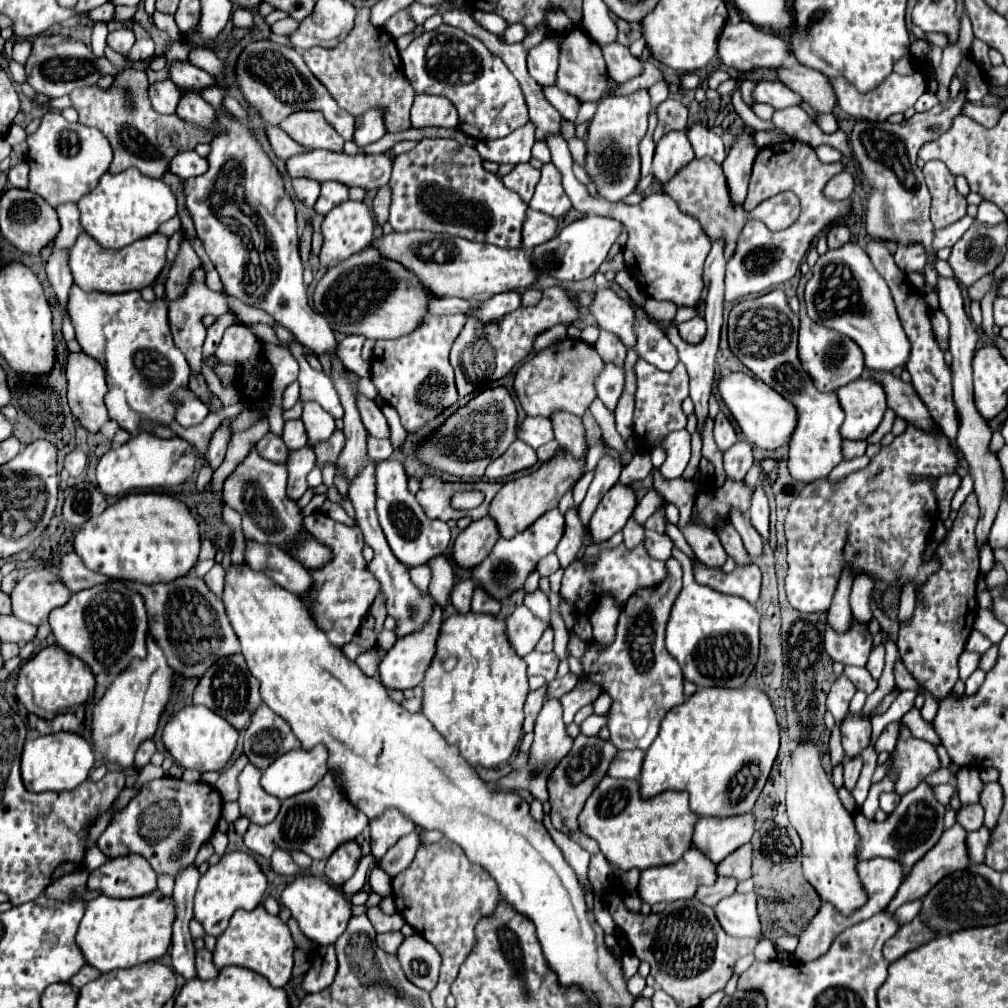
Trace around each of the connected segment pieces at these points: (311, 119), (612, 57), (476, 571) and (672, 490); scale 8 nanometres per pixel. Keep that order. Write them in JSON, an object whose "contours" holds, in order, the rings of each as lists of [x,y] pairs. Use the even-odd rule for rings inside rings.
{"contours":[[[[300,110],[286,116],[280,122],[280,128],[306,148],[330,148],[334,152],[342,152],[344,138],[340,138],[340,134],[326,122],[320,112]]],[[[614,42],[608,46],[602,46],[602,52],[604,52],[606,66],[608,66],[608,74],[618,84],[642,74],[642,62],[638,58],[634,58],[626,46]]],[[[552,508],[546,514],[542,514],[532,526],[528,526],[524,532],[516,534],[514,538],[510,538],[510,540],[500,538],[496,542],[494,550],[488,554],[488,558],[482,564],[478,564],[476,568],[472,568],[472,578],[482,582],[484,588],[492,596],[502,600],[502,598],[510,596],[514,590],[524,586],[528,574],[536,568],[538,560],[556,550],[562,534],[564,534],[564,514],[558,508]]],[[[658,468],[652,470],[652,478],[654,478],[654,488],[668,502],[678,506],[678,510],[680,510],[678,528],[682,530],[690,522],[690,514],[692,514],[692,506],[694,506],[694,498],[696,498],[696,484],[692,480],[684,480],[684,478],[668,480],[658,472]]]]}

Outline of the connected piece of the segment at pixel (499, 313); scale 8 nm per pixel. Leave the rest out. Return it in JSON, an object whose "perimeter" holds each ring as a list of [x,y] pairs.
{"perimeter":[[[502,292],[502,294],[496,294],[490,300],[482,302],[478,308],[478,316],[484,322],[494,322],[494,320],[502,318],[504,314],[508,314],[520,306],[522,306],[520,292]]]}

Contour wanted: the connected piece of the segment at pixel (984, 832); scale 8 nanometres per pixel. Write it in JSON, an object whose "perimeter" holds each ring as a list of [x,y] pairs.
{"perimeter":[[[982,826],[976,832],[968,832],[968,854],[970,854],[972,862],[976,862],[976,864],[984,862],[984,850],[986,850],[988,838],[990,838],[990,832],[986,826]]]}

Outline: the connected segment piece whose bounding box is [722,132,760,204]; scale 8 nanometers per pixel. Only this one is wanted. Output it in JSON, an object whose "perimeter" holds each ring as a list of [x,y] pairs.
{"perimeter":[[[742,132],[734,138],[732,148],[730,148],[726,160],[722,162],[734,204],[742,204],[746,198],[748,176],[752,172],[752,162],[758,152],[760,152],[760,148],[754,142],[754,136],[748,132]]]}

